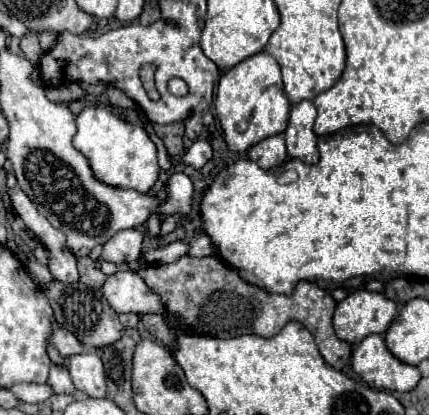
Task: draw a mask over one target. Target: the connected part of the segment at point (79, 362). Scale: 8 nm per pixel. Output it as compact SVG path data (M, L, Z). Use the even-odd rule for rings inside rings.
M83 352L67 360L67 370L75 388L91 398L105 398L107 394L106 374L97 352Z

